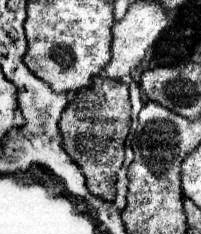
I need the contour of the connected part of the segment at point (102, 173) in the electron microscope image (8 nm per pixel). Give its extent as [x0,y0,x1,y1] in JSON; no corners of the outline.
[60,76,130,200]

